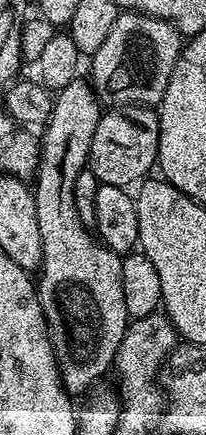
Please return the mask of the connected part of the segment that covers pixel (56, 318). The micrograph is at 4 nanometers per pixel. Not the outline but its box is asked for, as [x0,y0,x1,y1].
[33,86,129,393]

